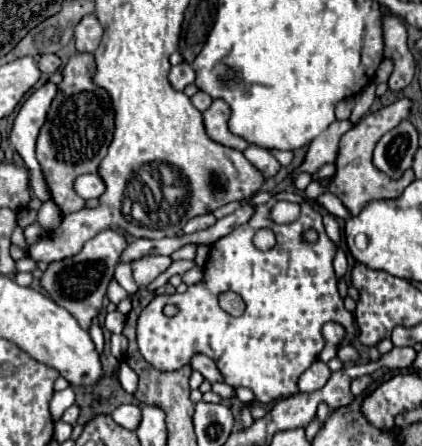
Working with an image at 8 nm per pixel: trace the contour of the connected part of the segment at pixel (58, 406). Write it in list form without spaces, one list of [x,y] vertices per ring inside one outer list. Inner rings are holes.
[[[71,387],[65,389],[65,391],[57,391],[53,395],[53,399],[51,399],[51,415],[53,415],[53,419],[61,419],[63,411],[67,407],[71,407],[73,403],[75,403],[75,393],[73,393]]]

